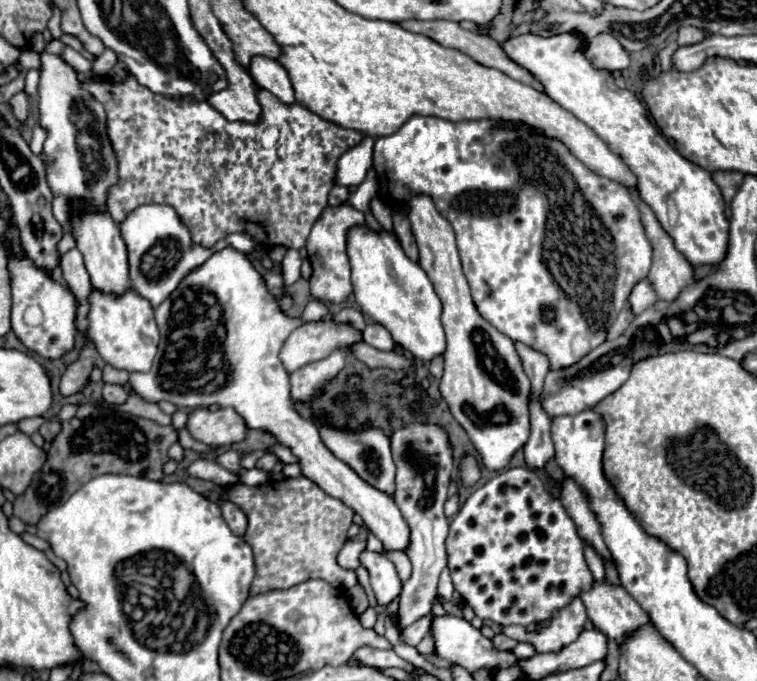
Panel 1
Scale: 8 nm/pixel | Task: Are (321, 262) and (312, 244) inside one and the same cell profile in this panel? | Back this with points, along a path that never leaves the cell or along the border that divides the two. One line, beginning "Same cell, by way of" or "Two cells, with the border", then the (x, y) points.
Same cell, by way of (323, 249)

